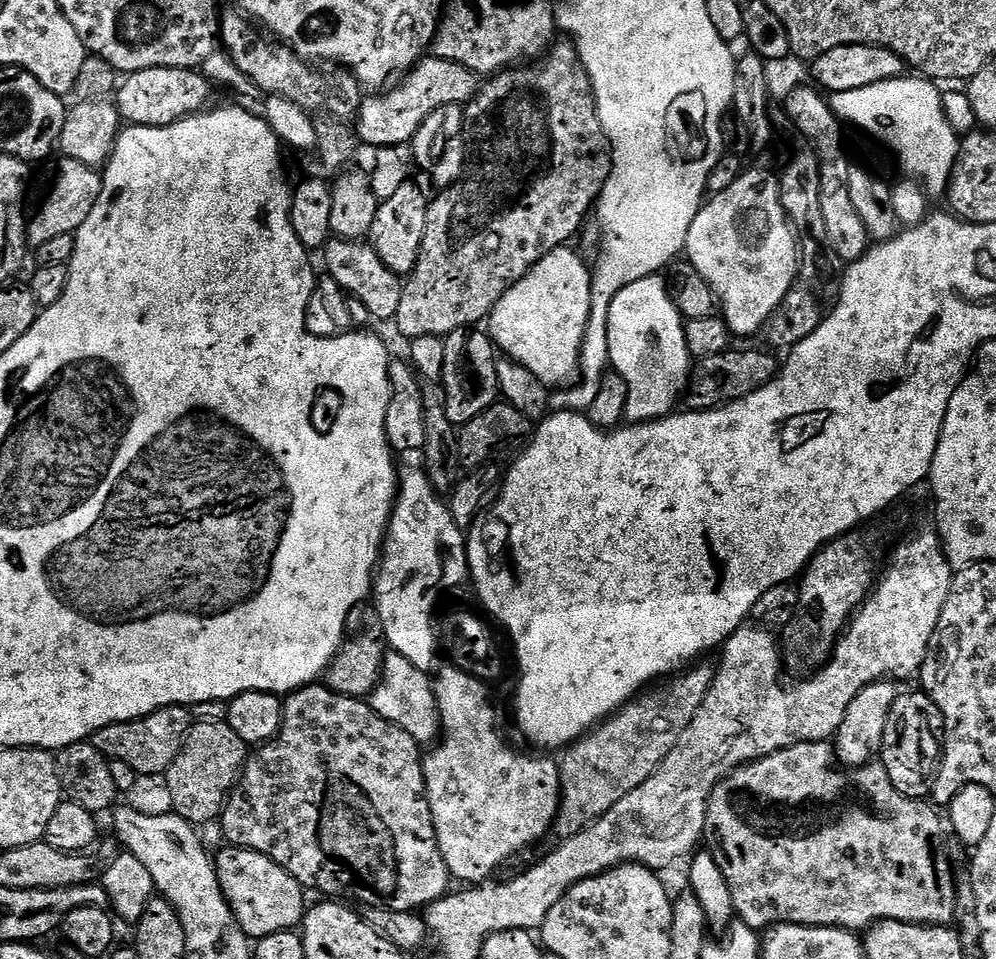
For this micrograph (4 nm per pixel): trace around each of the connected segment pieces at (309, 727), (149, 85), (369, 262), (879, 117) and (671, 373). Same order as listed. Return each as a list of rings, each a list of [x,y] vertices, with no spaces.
[[[317,682],[308,684],[296,692],[287,693],[283,697],[284,713],[282,714],[282,726],[280,732],[273,740],[259,745],[249,755],[244,763],[244,770],[237,780],[235,788],[228,796],[228,803],[224,805],[224,811],[218,821],[218,827],[224,831],[224,836],[233,848],[249,848],[258,854],[266,854],[282,870],[286,870],[305,889],[317,888],[325,892],[328,898],[344,898],[344,895],[353,896],[361,900],[361,905],[369,908],[389,908],[399,912],[416,912],[423,910],[436,900],[449,895],[450,877],[448,867],[442,858],[442,850],[438,846],[438,838],[434,830],[434,818],[430,814],[430,802],[426,794],[426,782],[424,781],[424,756],[421,745],[416,743],[406,730],[395,728],[388,724],[372,709],[367,699],[338,694],[330,690],[327,684]]]
[[[151,68],[127,73],[114,92],[114,103],[121,121],[137,128],[170,126],[209,107],[212,81],[194,68]]]
[[[332,238],[324,245],[322,255],[324,255],[324,264],[328,267],[325,268],[327,275],[332,276],[334,282],[338,282],[338,286],[342,286],[342,290],[349,296],[358,298],[358,302],[362,302],[362,306],[370,310],[373,321],[395,321],[398,305],[402,303],[404,285],[401,277],[395,276],[386,266],[386,262],[378,258],[371,243]]]
[[[905,74],[897,80],[862,86],[862,90],[833,92],[830,103],[833,112],[845,125],[853,124],[881,140],[900,159],[911,179],[926,189],[929,197],[943,197],[952,182],[952,171],[960,153],[961,137],[956,136],[948,116],[944,113],[944,100],[935,83],[927,78]]]
[[[657,274],[630,282],[626,290],[618,290],[608,309],[608,362],[611,371],[617,372],[622,382],[626,382],[625,417],[631,423],[642,424],[645,420],[671,416],[677,411],[680,395],[685,395],[694,361],[686,346],[686,321],[674,306],[665,277]]]

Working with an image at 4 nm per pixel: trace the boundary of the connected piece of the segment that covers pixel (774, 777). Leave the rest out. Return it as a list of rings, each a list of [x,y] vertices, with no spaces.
[[[829,741],[802,742],[798,746],[783,748],[769,756],[751,760],[721,778],[708,799],[702,840],[714,862],[718,862],[718,870],[722,870],[722,878],[726,878],[726,886],[730,886],[730,898],[734,898],[734,910],[739,923],[751,928],[767,930],[776,924],[801,924],[815,928],[867,930],[882,920],[948,926],[956,918],[956,876],[954,871],[952,872],[951,862],[948,861],[948,852],[944,849],[946,824],[941,813],[939,816],[935,810],[937,811],[931,803],[912,800],[906,794],[899,792],[894,782],[890,782],[890,774],[886,774],[883,763],[873,762],[864,764],[860,768],[845,770],[838,763],[836,749]]]

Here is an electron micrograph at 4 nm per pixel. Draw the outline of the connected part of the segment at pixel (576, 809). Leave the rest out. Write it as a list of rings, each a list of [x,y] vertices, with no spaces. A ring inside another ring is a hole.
[[[708,662],[697,663],[692,666],[697,668],[689,667],[673,675],[670,682],[649,687],[619,712],[601,720],[591,732],[568,745],[561,755],[565,756],[558,760],[560,805],[551,829],[557,841],[574,838],[574,834],[589,828],[662,766],[666,754],[678,746],[682,730],[690,726],[690,718],[698,714],[698,706],[702,706],[702,698],[706,698],[706,690],[710,690],[716,676],[716,668],[704,663]]]

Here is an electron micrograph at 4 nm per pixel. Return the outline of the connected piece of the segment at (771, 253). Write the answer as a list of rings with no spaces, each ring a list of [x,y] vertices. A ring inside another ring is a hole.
[[[760,168],[741,171],[740,177],[726,190],[715,193],[701,207],[700,213],[690,226],[686,258],[710,282],[712,293],[718,301],[719,311],[728,323],[733,337],[752,336],[763,329],[768,321],[781,308],[789,291],[797,283],[796,271],[802,268],[802,253],[798,247],[796,233],[784,213],[780,197],[780,182],[775,175],[763,172]]]

